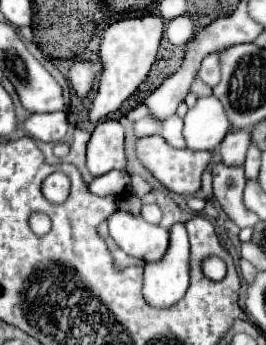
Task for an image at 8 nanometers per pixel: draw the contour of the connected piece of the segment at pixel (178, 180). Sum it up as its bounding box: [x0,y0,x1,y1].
[137,135,211,195]

